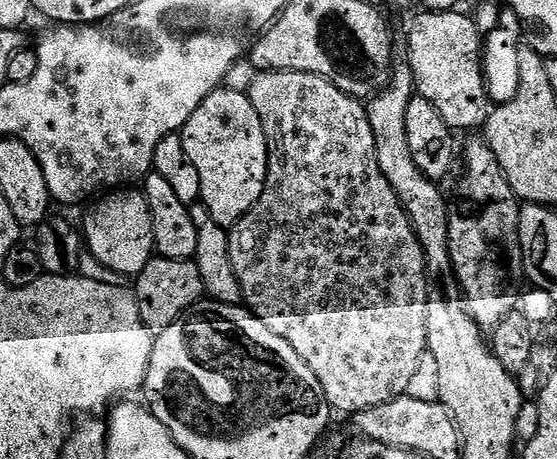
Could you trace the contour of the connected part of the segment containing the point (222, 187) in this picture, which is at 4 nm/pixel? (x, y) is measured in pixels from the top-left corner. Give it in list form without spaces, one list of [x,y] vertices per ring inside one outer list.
[[[218,89],[212,91],[202,101],[199,109],[195,109],[195,113],[191,113],[191,117],[185,122],[179,134],[183,141],[183,149],[187,149],[187,157],[191,157],[191,165],[199,169],[200,202],[204,203],[220,227],[226,229],[232,227],[259,201],[267,181],[269,150],[263,125],[259,121],[259,113],[255,113],[248,94]]]

